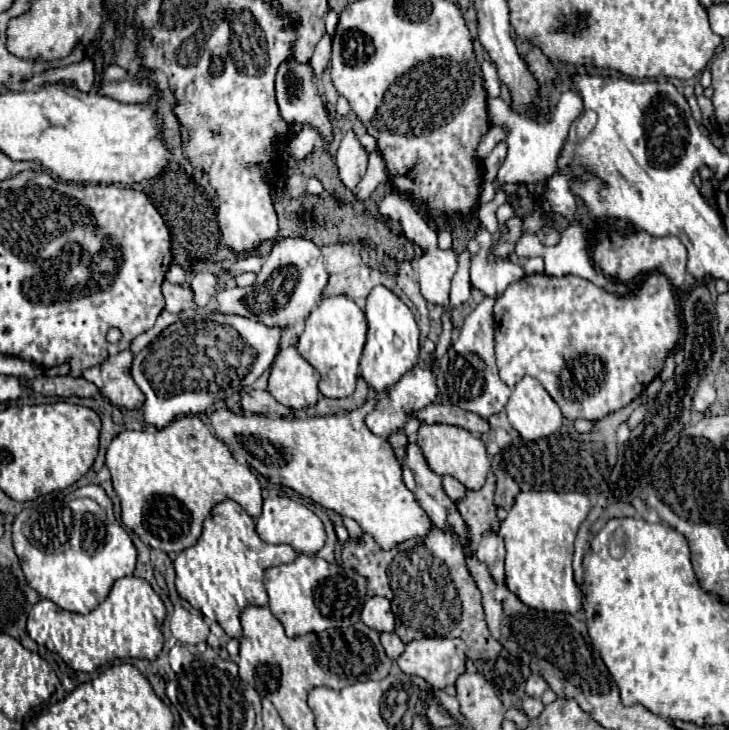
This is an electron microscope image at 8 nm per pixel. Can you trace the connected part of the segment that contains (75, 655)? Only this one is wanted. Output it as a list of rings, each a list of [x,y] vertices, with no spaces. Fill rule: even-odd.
[[[124,576],[114,582],[108,598],[90,614],[66,612],[52,600],[40,600],[28,616],[28,634],[38,644],[56,652],[72,670],[94,672],[114,658],[154,660],[164,644],[162,622],[166,606],[144,578]]]

